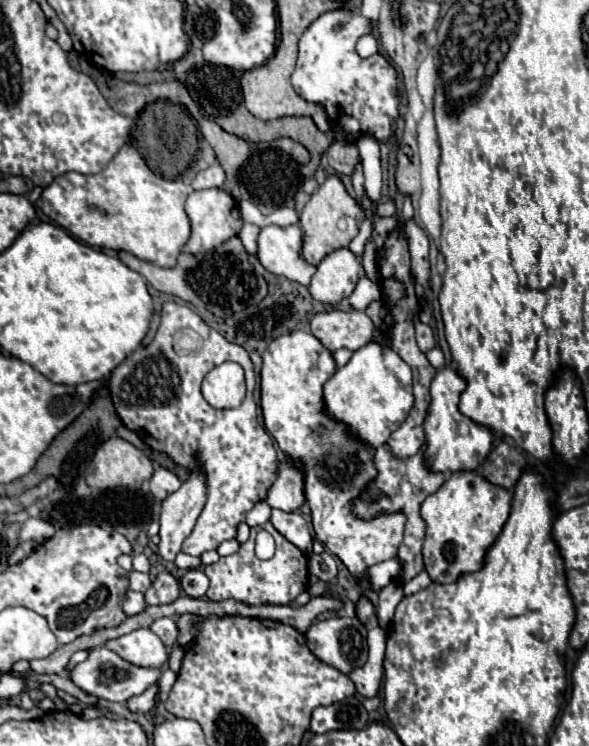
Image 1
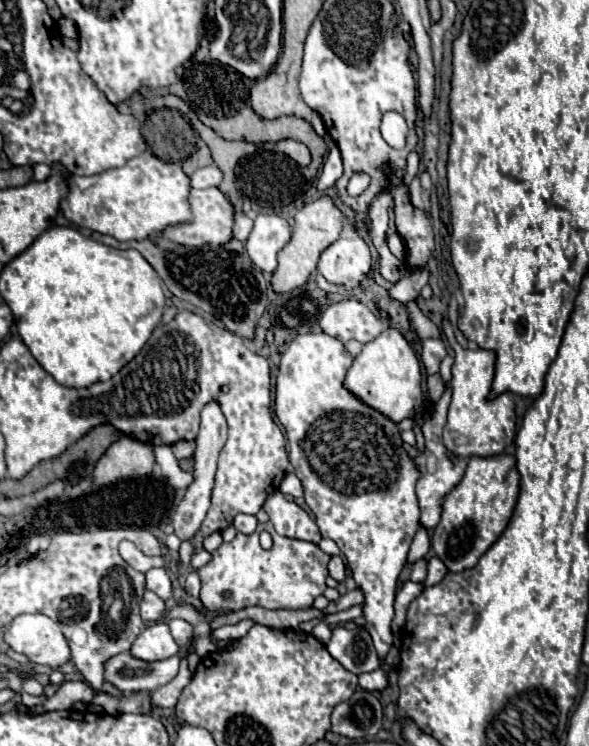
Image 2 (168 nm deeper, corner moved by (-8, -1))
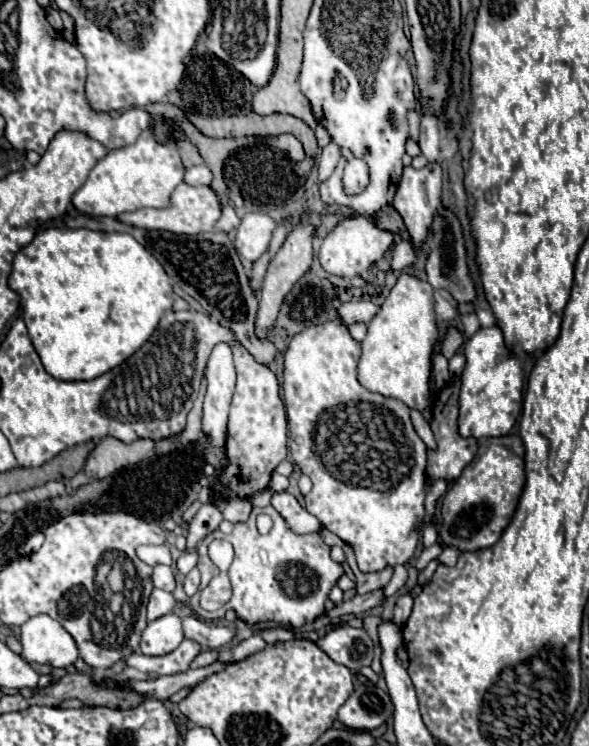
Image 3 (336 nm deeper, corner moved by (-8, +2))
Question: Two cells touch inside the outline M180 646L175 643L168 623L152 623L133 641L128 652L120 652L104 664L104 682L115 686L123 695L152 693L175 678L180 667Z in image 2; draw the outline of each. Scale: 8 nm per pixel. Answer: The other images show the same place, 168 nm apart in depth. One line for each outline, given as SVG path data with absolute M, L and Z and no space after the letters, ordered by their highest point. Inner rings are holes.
M152 623L133 641L130 654L145 662L157 662L178 655L180 646L175 643L168 623Z
M120 652L104 664L104 682L115 686L123 695L152 693L175 678L180 656L157 662L145 662L128 652Z

